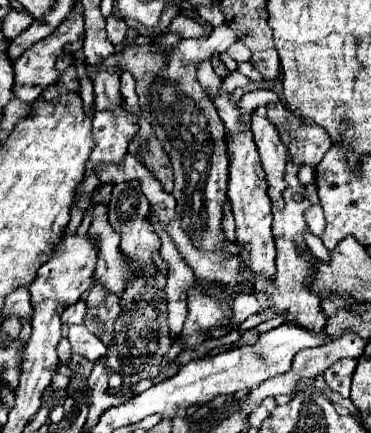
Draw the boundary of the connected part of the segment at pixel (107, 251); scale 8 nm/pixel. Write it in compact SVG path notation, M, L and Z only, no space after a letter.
M106 205L94 207L94 219L92 219L92 225L88 231L92 237L98 239L98 245L100 245L100 255L98 255L94 279L98 279L112 293L120 295L124 291L124 285L128 279L126 275L132 269L124 263L122 253L118 251L120 235L116 231L112 231L112 227L108 225L106 211L108 211Z

